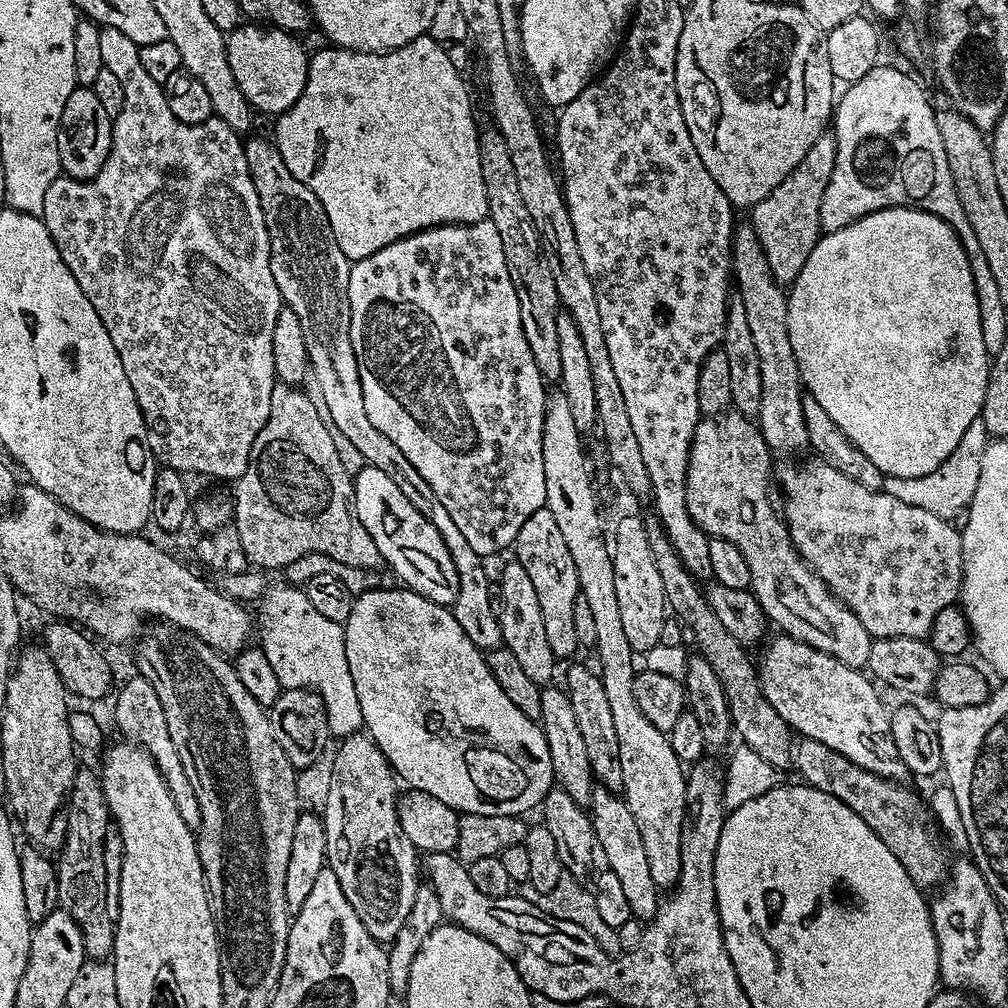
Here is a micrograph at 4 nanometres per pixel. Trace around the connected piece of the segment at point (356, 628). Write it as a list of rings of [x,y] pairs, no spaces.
[[[405,586],[395,587],[376,588],[373,592],[365,590],[359,593],[352,601],[350,618],[343,624],[346,660],[358,690],[358,700],[362,706],[364,728],[367,735],[371,736],[374,743],[380,747],[395,775],[401,781],[404,779],[408,783],[409,789],[434,794],[434,798],[438,798],[438,802],[446,802],[446,806],[450,806],[457,814],[523,817],[524,812],[530,811],[531,808],[539,809],[548,793],[552,791],[556,780],[556,765],[550,746],[544,737],[543,727],[537,721],[526,718],[526,714],[522,714],[522,710],[518,710],[518,706],[514,706],[514,702],[510,702],[510,698],[506,698],[502,686],[498,686],[494,674],[488,668],[485,653],[476,648],[474,642],[470,642],[470,638],[466,638],[466,630],[462,630],[462,626],[458,626],[458,618],[451,607],[436,605]]]

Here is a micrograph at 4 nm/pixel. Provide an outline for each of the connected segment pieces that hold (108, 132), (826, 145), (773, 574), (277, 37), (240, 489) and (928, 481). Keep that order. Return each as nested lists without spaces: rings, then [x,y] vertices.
[[[77,86],[60,115],[60,128],[56,139],[56,158],[65,176],[73,180],[92,180],[102,170],[106,158],[112,149],[113,117],[106,114],[98,94],[90,86]]]
[[[822,135],[814,142],[814,146],[810,146],[806,158],[802,158],[802,162],[798,162],[798,166],[794,166],[786,178],[782,178],[779,186],[750,209],[751,231],[755,232],[758,242],[764,247],[764,256],[768,259],[772,276],[781,285],[791,285],[802,266],[806,266],[806,258],[810,258],[810,250],[821,235],[822,194],[826,194],[826,186],[830,186],[835,165],[835,135]]]
[[[729,411],[720,419],[701,419],[688,450],[688,512],[709,537],[729,540],[738,546],[746,566],[750,566],[750,591],[758,598],[764,615],[781,628],[783,635],[814,646],[814,650],[838,658],[846,666],[863,669],[874,638],[860,619],[832,595],[792,545],[788,525],[781,513],[772,509],[772,496],[768,493],[771,455],[759,427],[737,411]]]
[[[252,22],[243,23],[241,27],[227,33],[228,61],[230,62],[230,70],[234,74],[234,82],[257,113],[283,114],[304,93],[304,87],[308,81],[310,52],[309,49],[304,49],[296,39],[297,37],[293,33],[285,29],[275,26],[257,26]]]
[[[279,382],[274,385],[270,394],[270,414],[268,415],[268,420],[262,426],[258,438],[254,438],[254,446],[250,450],[250,458],[248,459],[246,470],[240,475],[240,479],[235,481],[234,523],[240,534],[242,548],[244,553],[248,555],[249,565],[255,566],[260,570],[269,570],[268,568],[282,570],[290,562],[294,562],[311,552],[325,552],[330,558],[334,558],[343,564],[349,564],[351,568],[372,570],[375,564],[379,565],[381,563],[380,551],[378,546],[374,546],[374,538],[370,538],[366,526],[362,526],[362,522],[356,513],[356,486],[353,473],[348,472],[346,466],[342,466],[342,458],[338,458],[338,450],[334,446],[334,432],[326,419],[325,413],[321,411],[318,404],[318,409],[316,409],[315,402],[303,392],[304,390],[300,386],[289,386]]]
[[[983,422],[970,425],[966,434],[962,434],[962,442],[954,446],[954,451],[938,470],[930,470],[930,474],[922,474],[922,478],[906,478],[905,480],[885,479],[883,491],[894,494],[894,498],[902,498],[910,506],[919,506],[922,510],[930,510],[930,514],[938,514],[945,518],[956,518],[963,513],[974,498],[974,490],[978,490],[978,477],[982,474],[982,454],[986,454],[986,446],[990,437]]]

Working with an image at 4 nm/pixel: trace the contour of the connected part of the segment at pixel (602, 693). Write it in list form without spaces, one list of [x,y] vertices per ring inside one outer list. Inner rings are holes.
[[[572,664],[568,668],[566,691],[574,706],[574,718],[578,718],[582,742],[586,742],[586,758],[590,758],[593,777],[609,792],[619,793],[624,787],[624,782],[619,758],[618,733],[614,730],[614,713],[610,710],[604,683],[593,669],[591,672],[584,664]]]

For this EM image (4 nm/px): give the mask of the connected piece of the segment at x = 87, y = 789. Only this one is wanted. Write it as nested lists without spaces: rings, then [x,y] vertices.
[[[81,767],[72,783],[66,807],[68,825],[64,847],[58,852],[56,870],[59,907],[69,912],[82,930],[85,957],[89,961],[107,961],[112,955],[120,904],[110,898],[106,890],[110,861],[104,857],[104,839],[108,836],[108,824],[110,828],[110,813],[101,777],[97,773],[95,776],[90,769]]]

